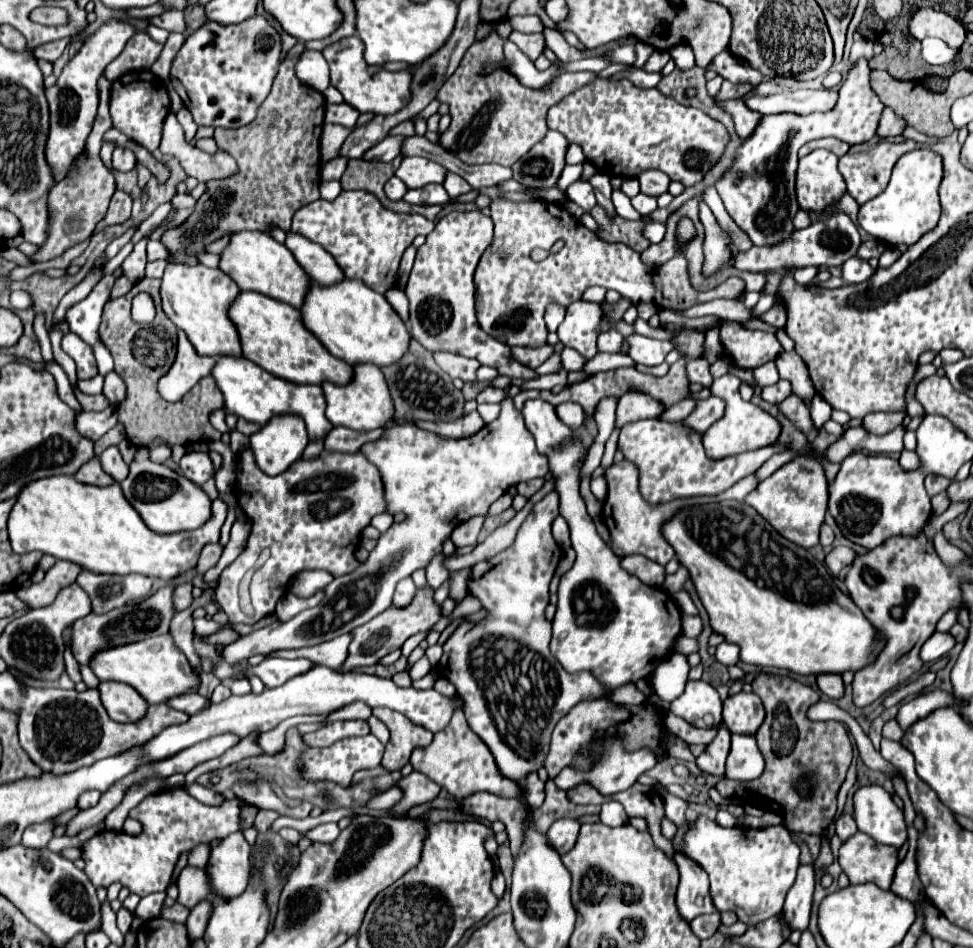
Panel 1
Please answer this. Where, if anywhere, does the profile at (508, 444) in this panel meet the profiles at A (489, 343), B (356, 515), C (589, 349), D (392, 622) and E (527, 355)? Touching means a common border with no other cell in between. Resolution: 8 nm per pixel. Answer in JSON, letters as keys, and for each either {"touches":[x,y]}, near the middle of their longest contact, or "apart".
{"A":"apart","B":{"touches":[379,476]},"C":"apart","D":{"touches":[370,619]},"E":"apart"}

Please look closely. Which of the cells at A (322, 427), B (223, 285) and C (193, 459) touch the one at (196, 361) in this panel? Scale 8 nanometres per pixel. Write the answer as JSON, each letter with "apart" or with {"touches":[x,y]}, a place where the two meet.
{"A":{"touches":[213,367]},"B":{"touches":[194,347]},"C":"apart"}

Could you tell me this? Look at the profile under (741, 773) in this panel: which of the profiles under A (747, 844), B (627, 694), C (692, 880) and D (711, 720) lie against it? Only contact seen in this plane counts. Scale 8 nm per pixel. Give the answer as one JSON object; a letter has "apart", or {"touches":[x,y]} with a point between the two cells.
{"A":"apart","B":"apart","C":"apart","D":"apart"}

